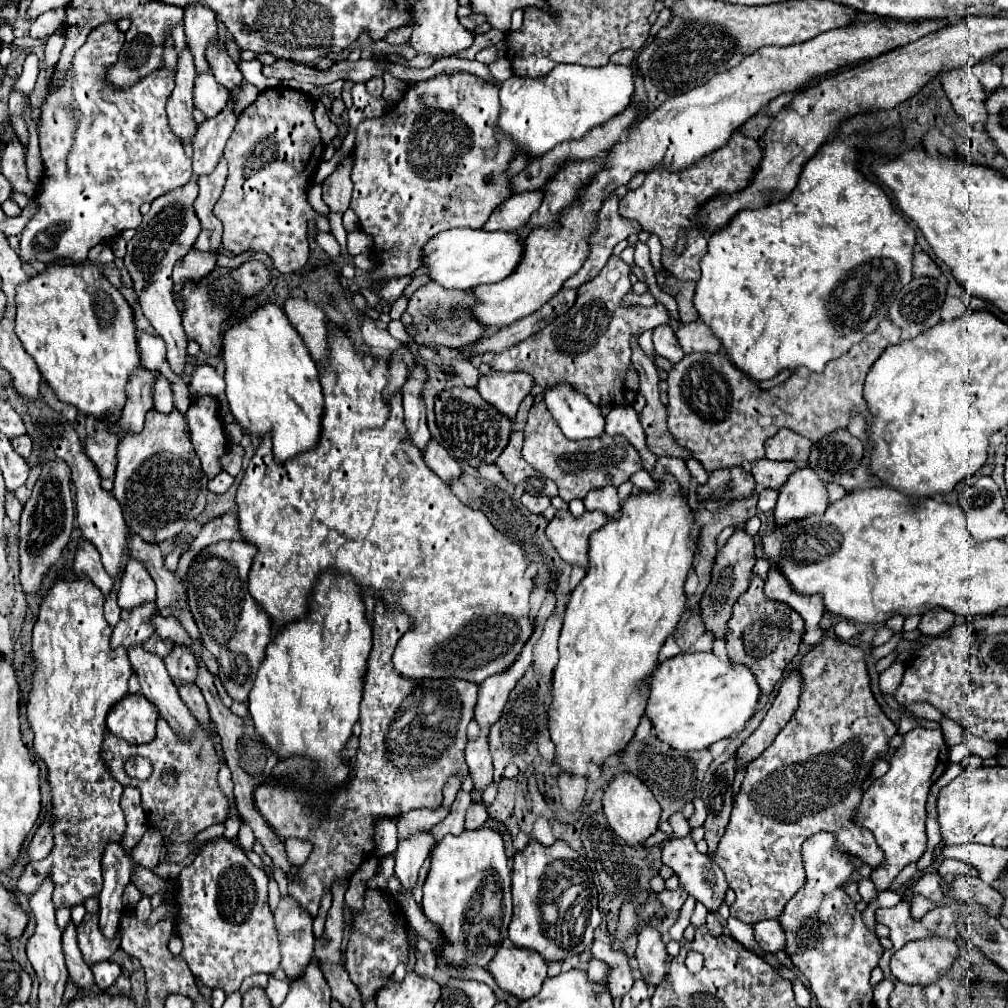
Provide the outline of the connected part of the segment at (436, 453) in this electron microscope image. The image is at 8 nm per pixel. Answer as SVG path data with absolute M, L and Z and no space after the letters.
M431 439L429 441L429 447L425 447L423 459L425 459L425 465L435 475L439 475L445 483L449 483L453 477L459 477L461 475L459 463L449 455L447 447L441 447L441 443L437 443L435 439Z

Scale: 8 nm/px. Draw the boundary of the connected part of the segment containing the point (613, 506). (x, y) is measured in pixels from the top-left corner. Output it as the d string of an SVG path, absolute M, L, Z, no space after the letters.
M603 487L603 489L593 489L587 493L587 497L583 499L587 511L603 511L609 519L613 517L613 513L617 513L621 509L621 503L617 499L617 489L615 487Z

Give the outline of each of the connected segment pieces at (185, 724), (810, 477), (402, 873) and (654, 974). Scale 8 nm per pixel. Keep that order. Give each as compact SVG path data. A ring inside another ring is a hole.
M131 645L131 647L127 649L127 653L129 653L131 669L133 669L133 673L137 673L137 677L139 677L141 693L143 693L151 703L157 705L159 715L169 721L169 725L173 727L173 731L177 731L177 735L189 739L189 735L193 735L193 731L195 731L195 727L197 727L197 719L191 715L191 711L187 709L187 705L181 701L173 679L169 679L169 673L165 671L163 659L157 657L157 655L153 655L151 651L145 651L143 645Z
M811 467L795 471L789 481L779 489L779 501L775 505L775 523L785 525L809 515L821 515L827 501L827 489Z
M429 831L413 833L411 837L399 841L399 847L395 851L395 875L399 877L405 889L413 889L417 881L417 871L421 869L423 861L429 857L433 845L435 839Z
M643 927L637 943L637 963L641 979L647 985L657 987L667 979L667 949L661 939L661 933L653 927Z

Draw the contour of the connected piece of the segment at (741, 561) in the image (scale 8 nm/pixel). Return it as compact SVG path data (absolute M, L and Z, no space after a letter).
M739 525L735 535L717 551L713 571L711 571L711 583L707 585L703 599L701 599L701 617L705 623L705 631L711 633L715 639L725 639L727 635L727 621L731 619L733 613L733 603L739 599L739 595L745 593L751 581L751 569L755 563L755 545L753 537L749 537L743 527Z

